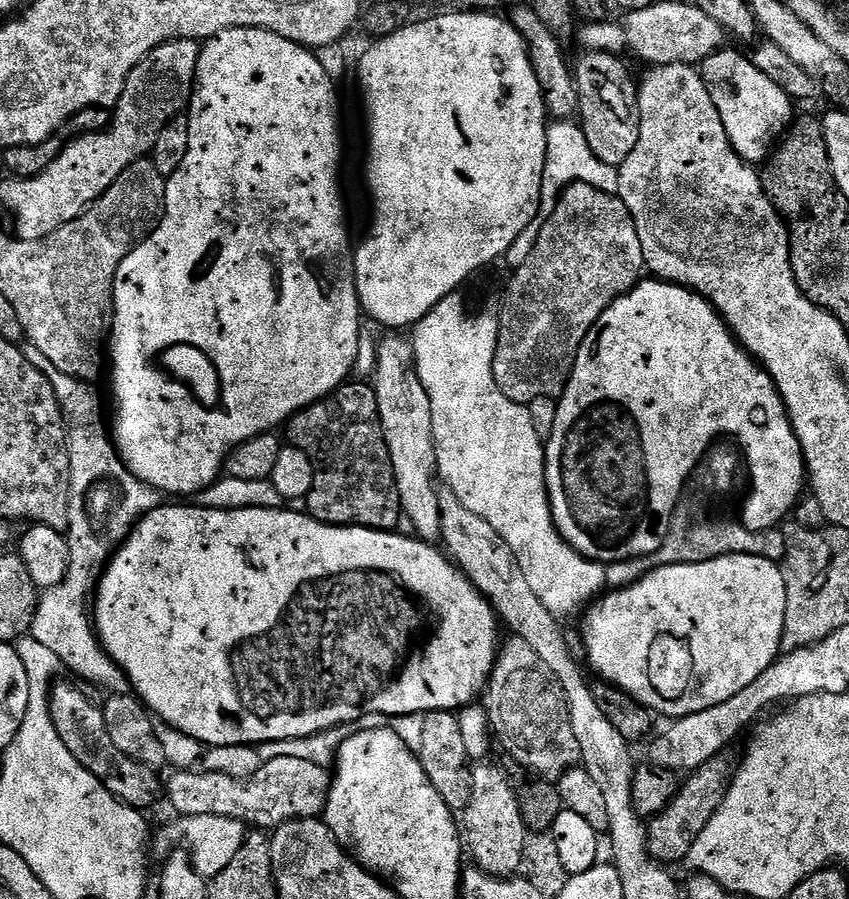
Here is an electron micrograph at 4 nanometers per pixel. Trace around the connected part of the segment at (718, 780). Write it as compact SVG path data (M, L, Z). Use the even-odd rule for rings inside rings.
M721 754L691 773L681 783L667 810L647 821L648 848L652 851L652 857L661 864L673 866L672 864L678 863L679 860L680 863L687 861L698 834L706 830L710 818L714 818L716 811L722 806L724 795L728 793L734 775L734 764L731 764L726 757L727 755Z

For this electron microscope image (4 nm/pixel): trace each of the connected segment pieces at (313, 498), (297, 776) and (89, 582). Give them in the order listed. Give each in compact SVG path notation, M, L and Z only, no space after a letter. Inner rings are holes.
M352 383L341 384L325 400L319 400L317 404L296 413L286 425L287 443L307 454L314 466L314 486L306 497L307 515L323 524L390 532L399 529L400 520L402 524L402 509L394 466L390 462L390 450L380 425L376 389L371 383Z
M274 758L263 761L260 769L252 777L240 779L230 774L206 772L203 770L176 770L166 780L166 800L177 813L177 817L197 816L198 814L218 814L226 818L244 821L245 825L260 830L275 830L279 824L288 820L316 818L323 813L328 792L332 789L332 776L323 764L315 764L306 758Z
M73 565L69 568L63 584L56 588L46 588L39 593L36 613L32 619L30 635L38 638L54 654L58 654L61 665L77 672L88 684L109 688L109 693L123 693L129 687L128 677L104 650L94 627L94 616L90 611L90 601L98 587L98 570L92 566Z

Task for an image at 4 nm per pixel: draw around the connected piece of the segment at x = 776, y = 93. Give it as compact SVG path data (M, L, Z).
M729 50L715 52L699 65L704 75L704 88L720 127L726 130L732 149L747 164L760 166L772 155L778 141L790 124L788 104L790 97L766 74L757 70L755 63L744 56L735 56Z

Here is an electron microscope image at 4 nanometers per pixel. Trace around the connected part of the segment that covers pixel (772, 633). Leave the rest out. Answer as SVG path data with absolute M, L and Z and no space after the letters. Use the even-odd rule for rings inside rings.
M734 554L732 556L719 556L706 562L697 564L675 564L674 566L662 566L650 574L646 574L638 582L634 582L628 588L618 588L609 591L599 597L583 613L584 620L584 652L588 655L587 667L600 675L599 679L605 684L619 688L626 693L631 700L636 701L642 708L648 709L653 714L668 716L667 718L679 718L698 714L702 710L710 710L710 706L718 706L718 702L726 702L726 698L734 698L738 690L746 690L758 674L762 674L781 655L782 634L786 622L786 582L781 565L775 560L766 558L754 558L746 554Z

